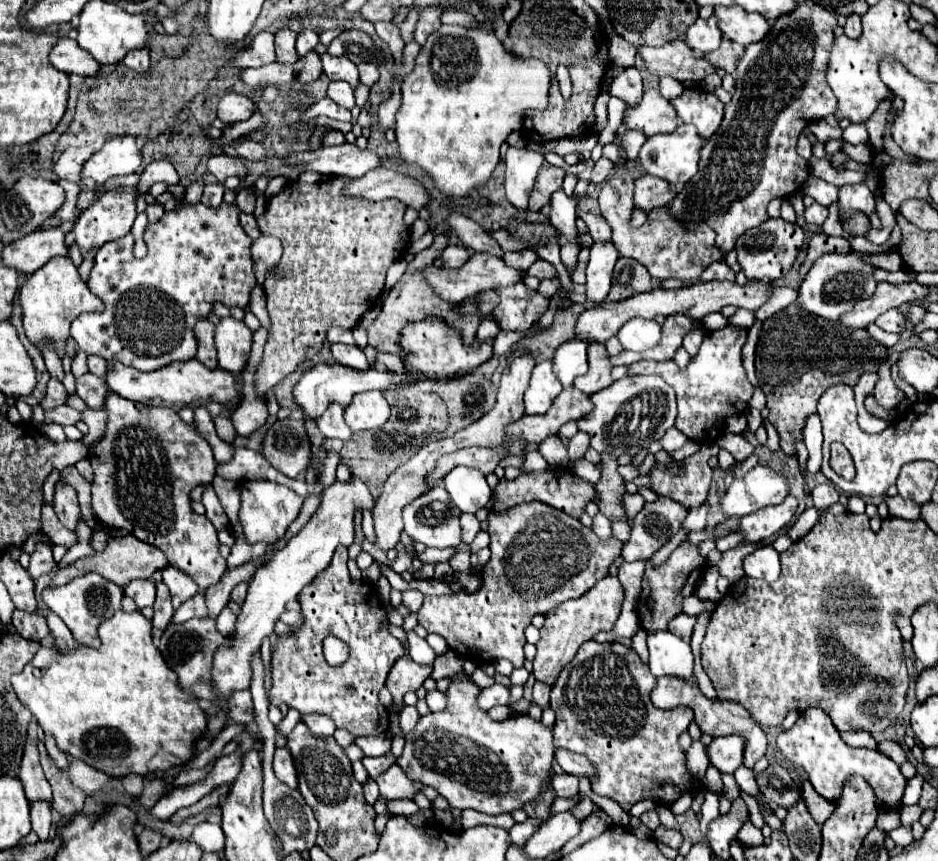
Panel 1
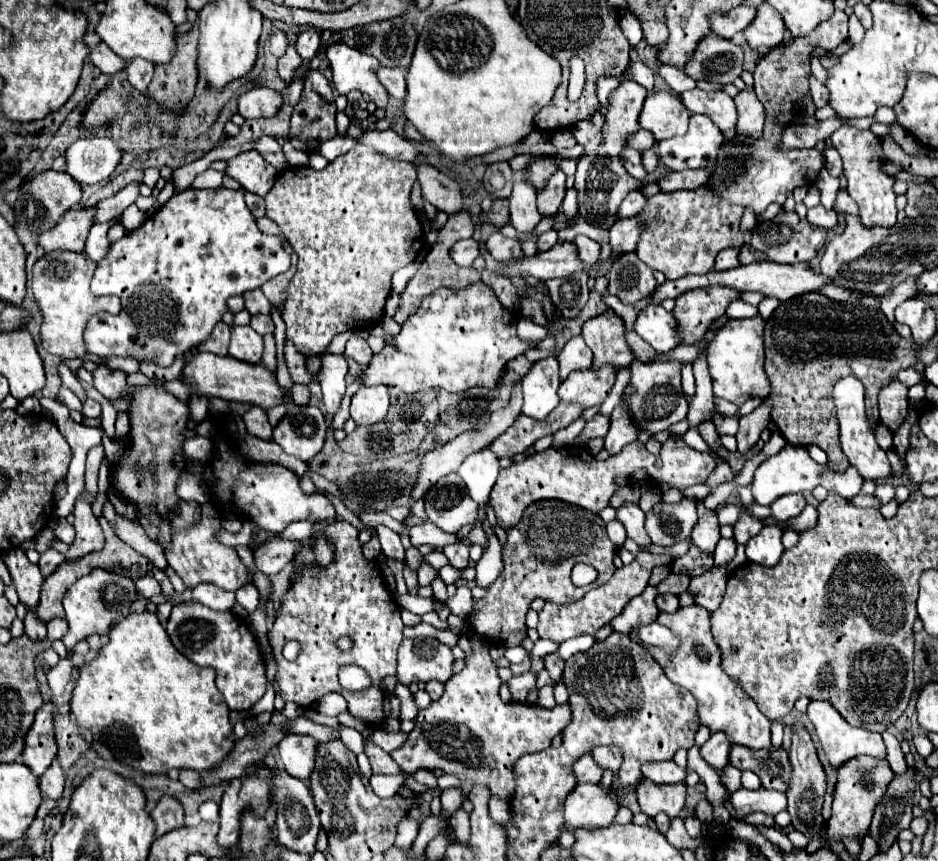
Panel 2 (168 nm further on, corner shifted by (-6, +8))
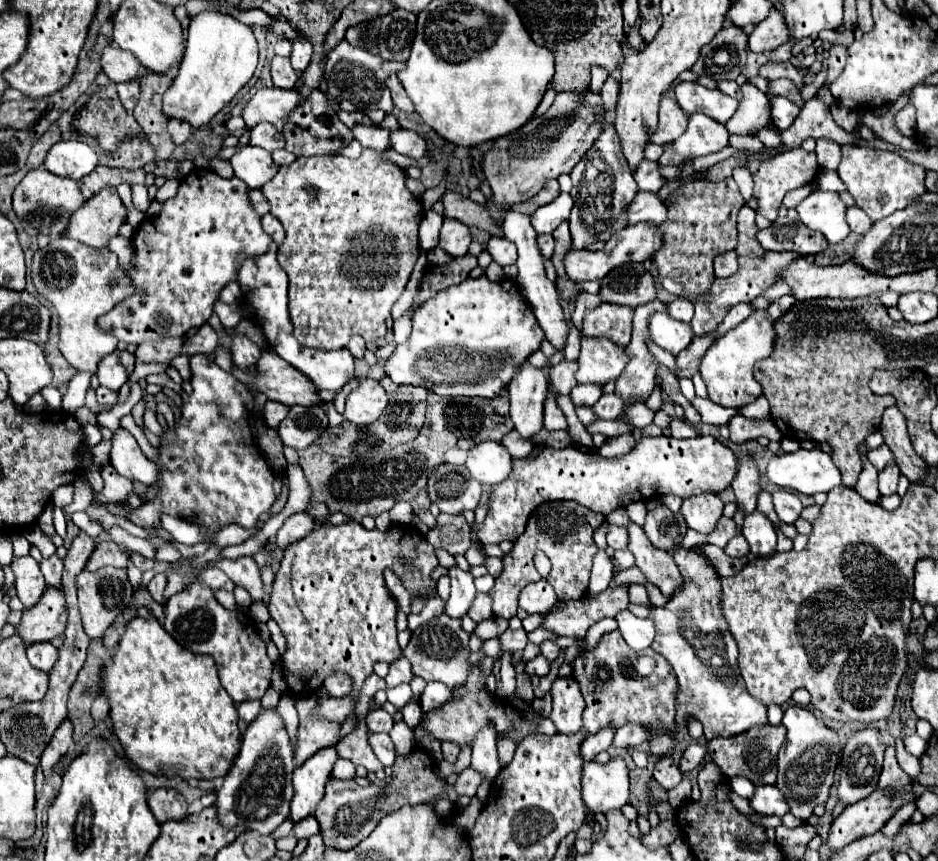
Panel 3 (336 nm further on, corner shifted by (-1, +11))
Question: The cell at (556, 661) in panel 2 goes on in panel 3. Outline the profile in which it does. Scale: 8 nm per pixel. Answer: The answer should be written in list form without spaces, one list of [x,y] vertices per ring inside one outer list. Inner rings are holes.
[[[545,640],[545,642],[541,644],[541,654],[543,654],[549,662],[553,662],[553,660],[559,656],[559,646],[557,646],[557,642]]]

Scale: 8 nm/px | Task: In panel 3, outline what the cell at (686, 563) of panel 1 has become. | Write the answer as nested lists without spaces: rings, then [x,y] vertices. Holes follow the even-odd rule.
[[[701,494],[683,500],[681,514],[689,528],[709,534],[723,514],[723,500],[717,494]]]

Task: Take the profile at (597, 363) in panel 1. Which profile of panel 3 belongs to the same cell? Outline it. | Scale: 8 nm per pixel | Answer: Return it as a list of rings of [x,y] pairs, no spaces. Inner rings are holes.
[[[601,304],[585,316],[583,336],[609,338],[621,346],[627,346],[633,330],[633,310],[617,304]]]

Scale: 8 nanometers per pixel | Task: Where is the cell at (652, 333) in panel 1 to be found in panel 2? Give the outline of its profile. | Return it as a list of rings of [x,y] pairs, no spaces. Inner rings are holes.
[[[662,305],[644,307],[636,317],[634,331],[656,351],[670,351],[678,345],[674,337],[676,319]]]

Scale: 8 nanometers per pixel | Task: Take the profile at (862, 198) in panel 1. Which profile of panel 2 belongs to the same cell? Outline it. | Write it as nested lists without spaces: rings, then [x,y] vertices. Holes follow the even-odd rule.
[[[840,127],[830,137],[832,145],[842,158],[843,172],[848,179],[848,193],[858,203],[858,219],[866,227],[892,227],[897,223],[896,195],[892,191],[894,177],[880,171],[887,158],[884,155],[881,139],[872,131],[860,131],[854,127]]]

